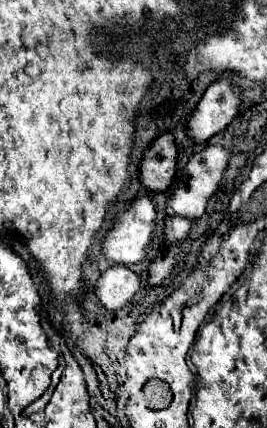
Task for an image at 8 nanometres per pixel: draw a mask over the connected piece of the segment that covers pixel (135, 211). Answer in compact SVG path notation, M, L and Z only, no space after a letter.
M136 198L132 206L116 218L114 228L102 240L102 252L106 258L124 266L142 262L152 244L154 220L156 208L152 198Z

